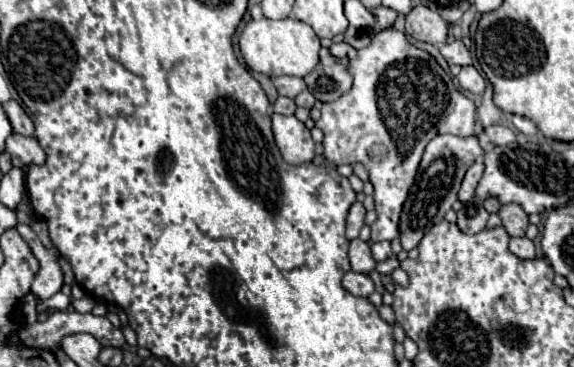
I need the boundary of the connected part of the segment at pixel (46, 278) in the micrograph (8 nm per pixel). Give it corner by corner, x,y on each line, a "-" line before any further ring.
18,225
18,233
30,245
34,257
40,263
40,271
36,273
30,289
40,301
44,301
44,299
52,297
54,293
58,293
64,285
64,273
62,273
62,267
60,267
60,253
58,253
56,247
52,247
52,255
50,255
50,251
42,245
38,235
26,225

